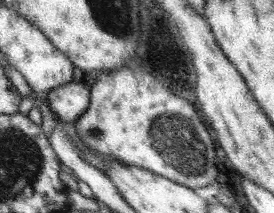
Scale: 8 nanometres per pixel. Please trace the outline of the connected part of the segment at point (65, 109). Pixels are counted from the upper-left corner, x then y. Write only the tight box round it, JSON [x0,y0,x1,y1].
[47,81,90,124]

